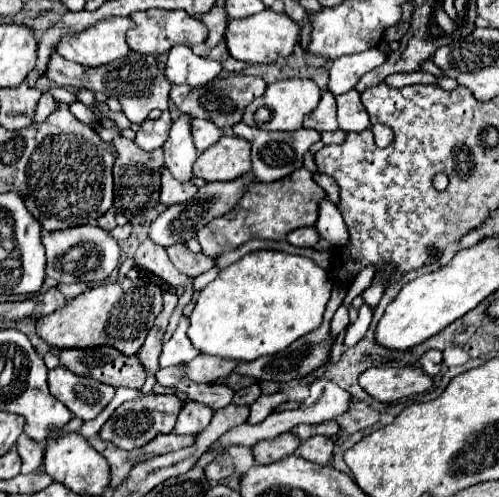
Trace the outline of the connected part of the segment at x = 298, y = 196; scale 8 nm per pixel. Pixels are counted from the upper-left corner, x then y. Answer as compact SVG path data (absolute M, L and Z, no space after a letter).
M300 168L292 172L290 176L262 184L256 182L248 188L244 198L224 216L208 222L204 228L196 232L196 238L202 246L202 252L210 258L222 254L224 250L238 248L254 238L264 240L284 240L288 232L304 226L314 226L318 218L318 202L326 196L326 192L312 180L312 172L306 168Z

